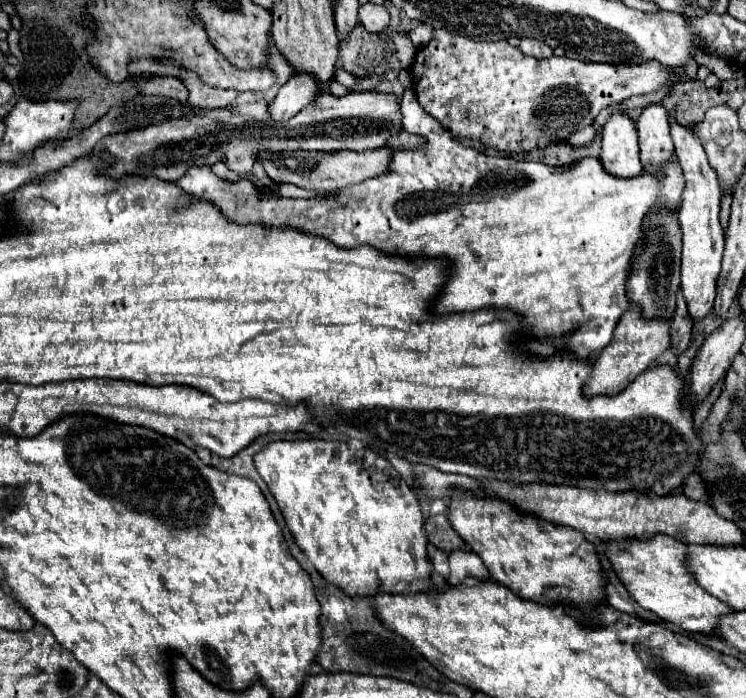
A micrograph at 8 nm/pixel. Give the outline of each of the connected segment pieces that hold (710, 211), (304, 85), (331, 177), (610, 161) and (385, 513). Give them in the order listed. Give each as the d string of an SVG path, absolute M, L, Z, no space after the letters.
M674 115L670 119L670 133L676 147L676 157L682 165L682 171L686 173L686 189L682 193L682 205L680 205L680 227L682 227L682 265L680 265L680 279L682 279L682 291L688 303L688 311L694 321L702 319L712 311L714 297L716 297L716 279L720 273L722 253L724 253L724 231L718 221L720 211L720 189L718 179L714 177L714 171L710 169L706 161L706 153L700 145L700 141L682 127Z
M296 73L292 75L278 91L278 95L270 103L270 113L276 121L288 121L300 109L304 109L318 95L320 85L314 81L312 73Z
M380 147L368 151L294 151L294 153L260 153L264 169L274 183L294 183L304 189L314 189L318 193L330 193L340 187L358 185L366 179L374 179L390 171L390 163L396 149Z
M626 111L612 113L602 127L602 165L616 177L636 177L642 173L638 155L636 123Z
M314 437L270 441L254 455L254 467L274 495L298 547L328 583L340 587L346 595L366 597L376 591L412 593L434 587L430 577L432 565L426 555L428 541L422 527L424 517L420 505L410 485L400 477L390 461L368 447L350 449L348 443Z

